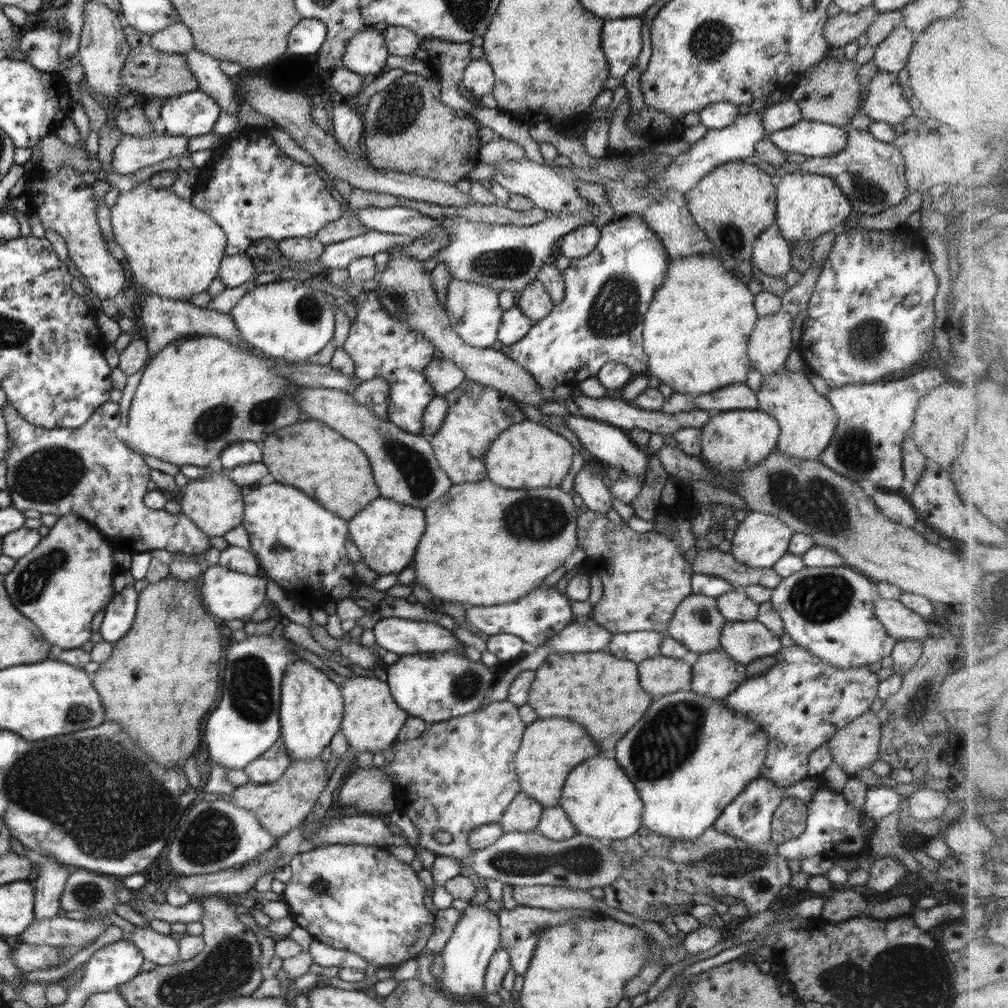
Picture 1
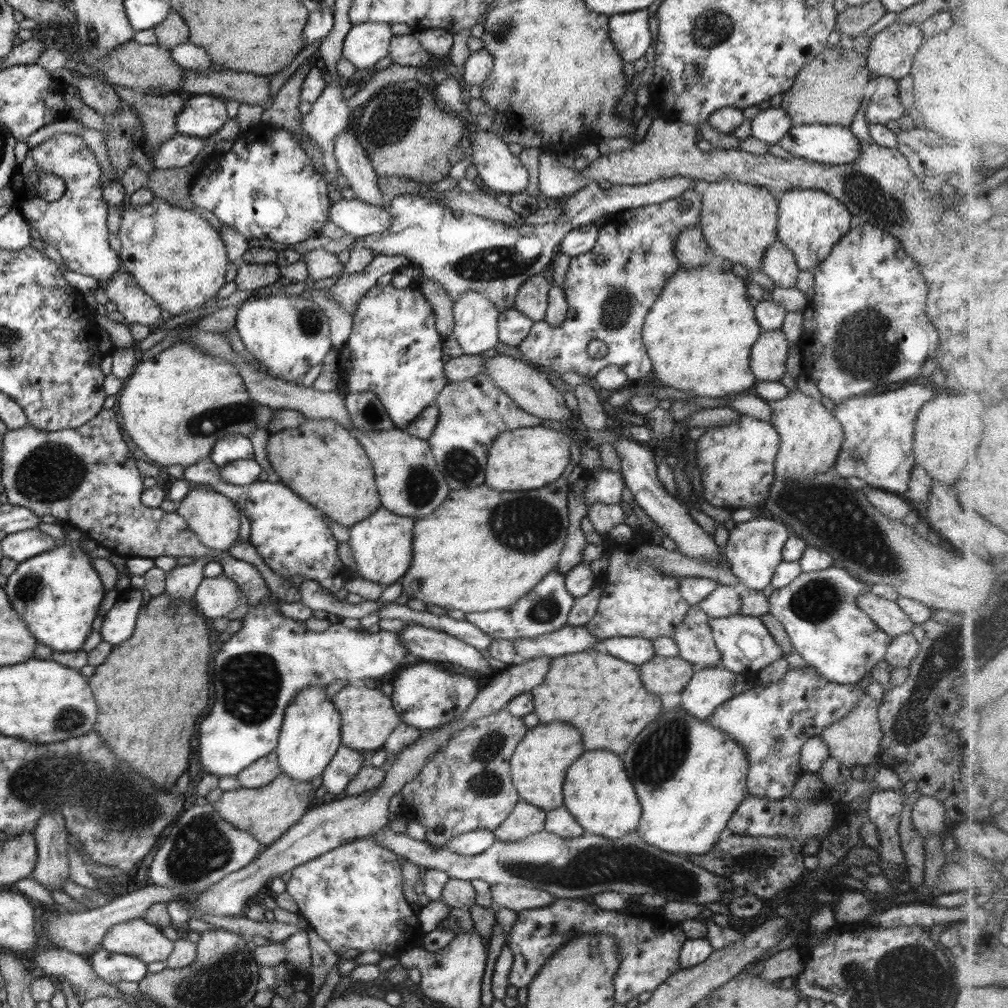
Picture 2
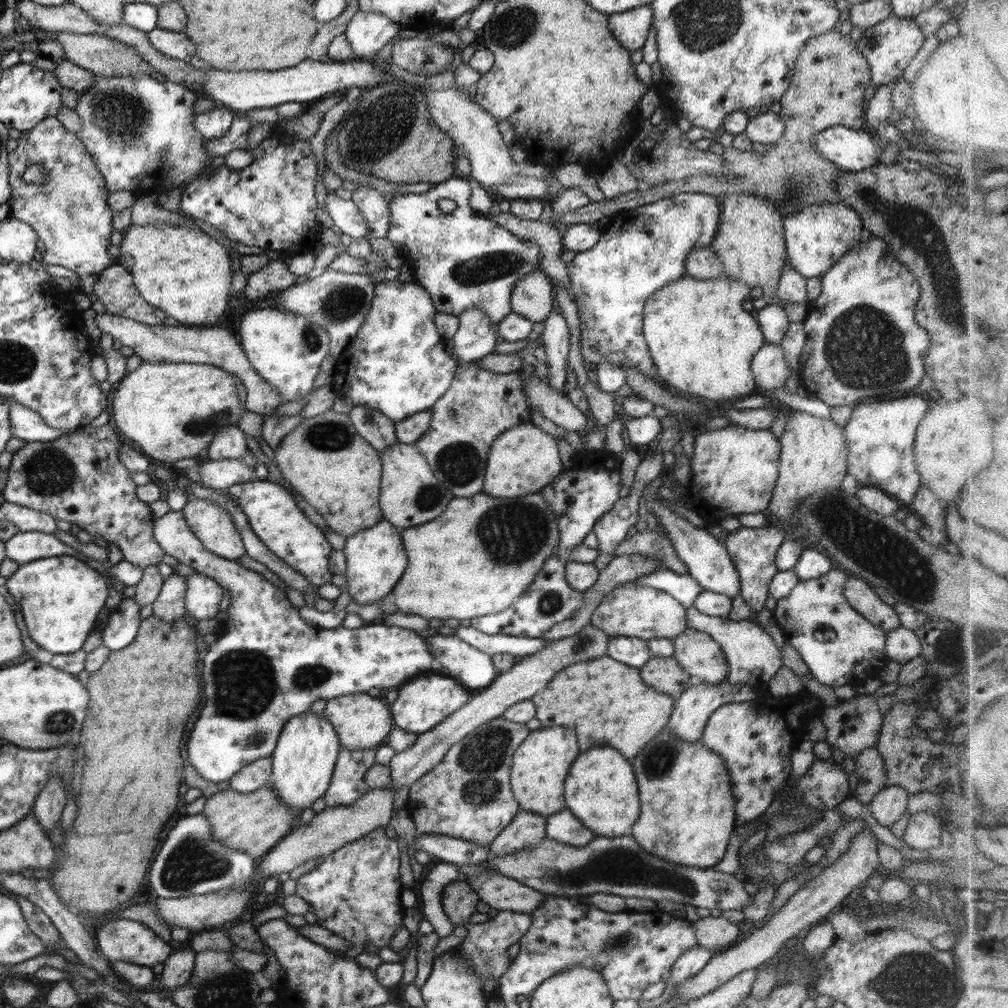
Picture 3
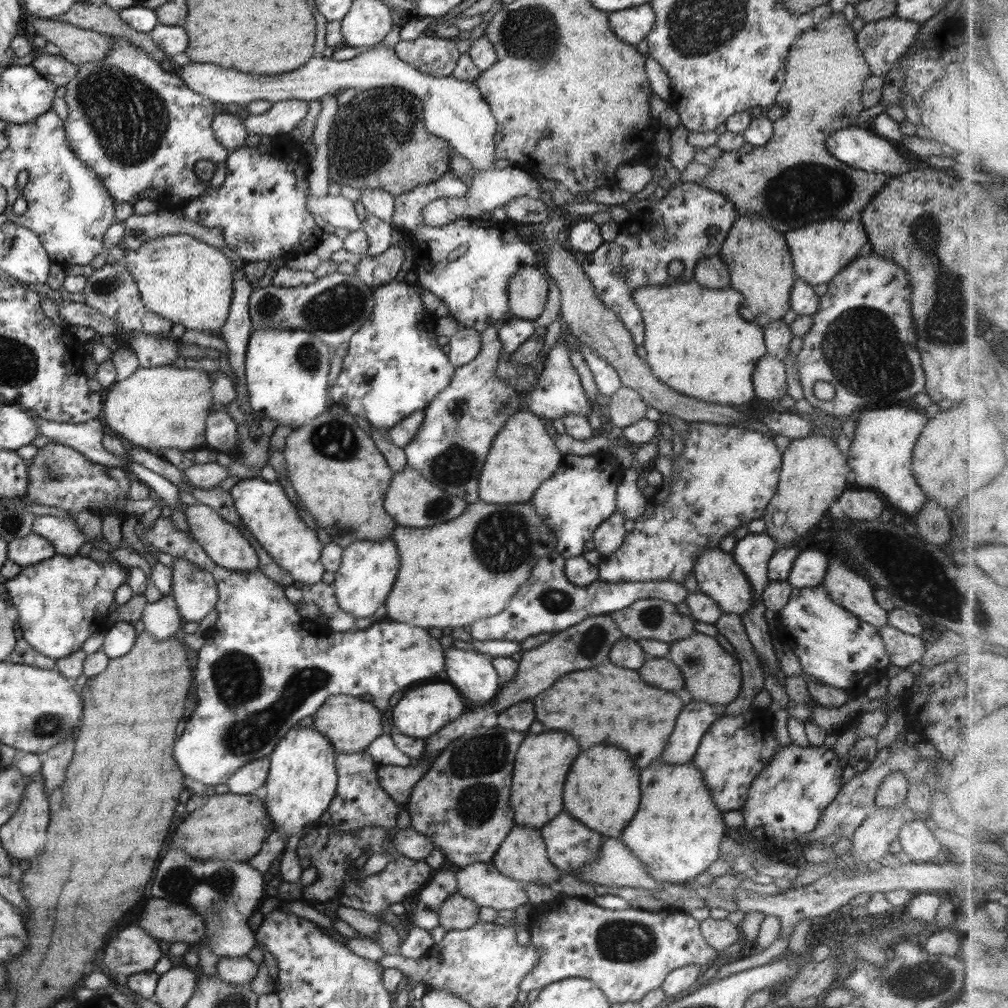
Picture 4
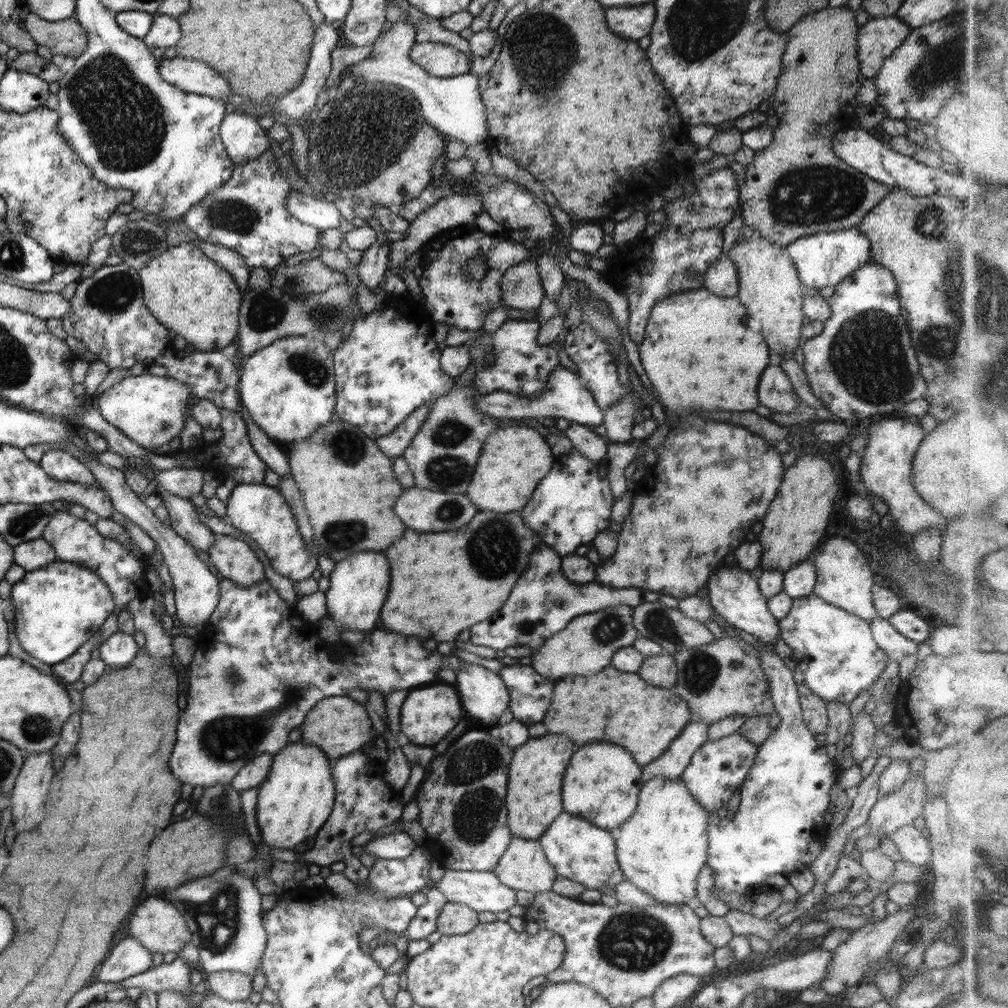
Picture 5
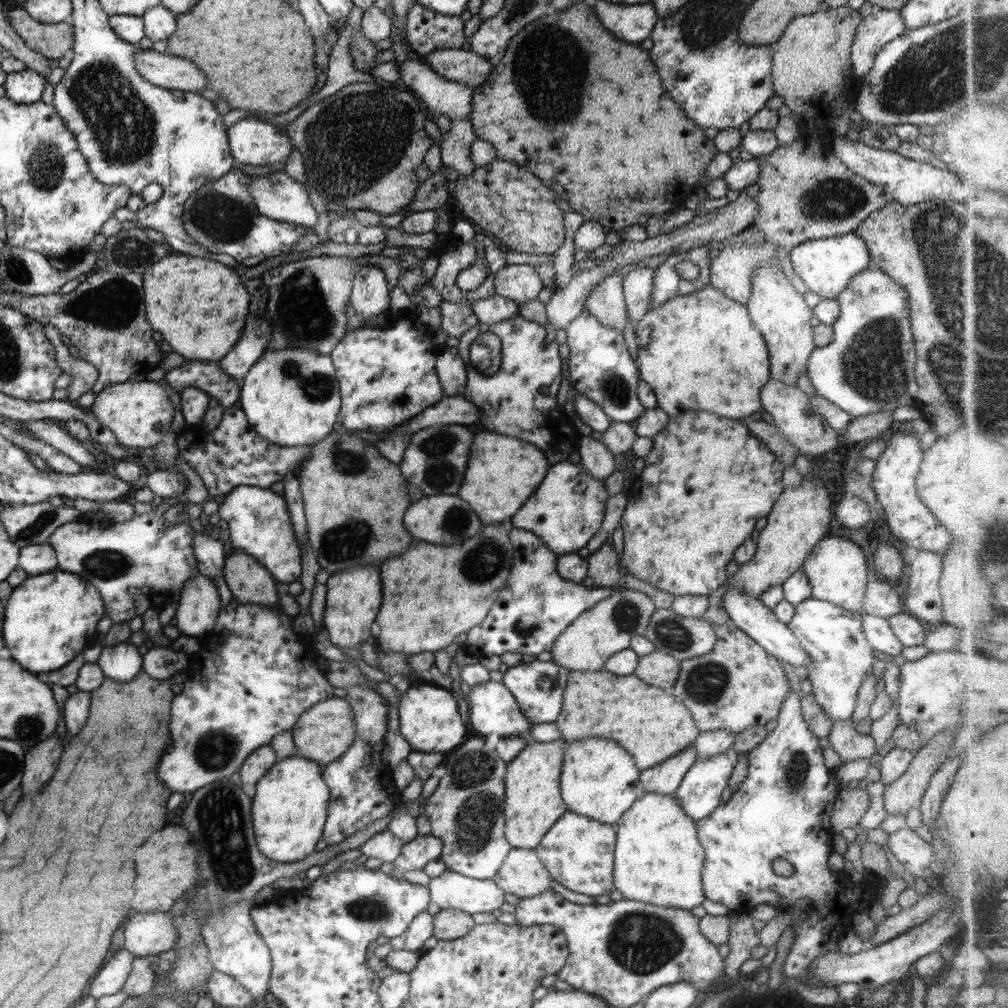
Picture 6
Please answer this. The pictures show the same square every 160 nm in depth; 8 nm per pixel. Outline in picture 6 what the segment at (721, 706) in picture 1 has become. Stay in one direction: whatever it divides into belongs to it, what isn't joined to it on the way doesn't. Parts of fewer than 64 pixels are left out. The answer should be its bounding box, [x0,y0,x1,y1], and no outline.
[614,793,705,910]

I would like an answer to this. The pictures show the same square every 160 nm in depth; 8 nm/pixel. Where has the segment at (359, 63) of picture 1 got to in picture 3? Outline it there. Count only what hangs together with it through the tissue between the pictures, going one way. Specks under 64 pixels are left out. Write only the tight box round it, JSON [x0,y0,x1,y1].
[344,10,401,60]

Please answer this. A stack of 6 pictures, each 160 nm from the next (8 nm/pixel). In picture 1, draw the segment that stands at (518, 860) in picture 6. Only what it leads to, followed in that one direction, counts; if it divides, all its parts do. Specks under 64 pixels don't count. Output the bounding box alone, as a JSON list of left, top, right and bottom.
[500,791,544,832]

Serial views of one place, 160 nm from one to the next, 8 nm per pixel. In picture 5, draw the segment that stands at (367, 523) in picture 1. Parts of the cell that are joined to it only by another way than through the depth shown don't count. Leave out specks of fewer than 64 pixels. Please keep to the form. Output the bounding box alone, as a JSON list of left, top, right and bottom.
[325,551,391,632]

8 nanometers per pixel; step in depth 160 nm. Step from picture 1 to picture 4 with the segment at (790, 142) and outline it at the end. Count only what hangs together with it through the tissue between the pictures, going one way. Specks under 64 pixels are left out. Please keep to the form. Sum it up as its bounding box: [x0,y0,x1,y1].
[826,128,908,176]

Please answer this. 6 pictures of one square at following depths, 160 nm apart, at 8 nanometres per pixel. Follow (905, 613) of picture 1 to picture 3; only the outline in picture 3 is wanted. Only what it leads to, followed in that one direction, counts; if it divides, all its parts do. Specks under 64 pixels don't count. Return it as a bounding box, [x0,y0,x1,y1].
[844,577,901,631]

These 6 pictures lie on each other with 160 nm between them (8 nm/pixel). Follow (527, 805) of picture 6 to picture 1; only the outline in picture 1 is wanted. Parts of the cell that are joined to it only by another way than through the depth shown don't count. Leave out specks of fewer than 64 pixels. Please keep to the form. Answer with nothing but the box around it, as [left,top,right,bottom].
[514,718,600,807]

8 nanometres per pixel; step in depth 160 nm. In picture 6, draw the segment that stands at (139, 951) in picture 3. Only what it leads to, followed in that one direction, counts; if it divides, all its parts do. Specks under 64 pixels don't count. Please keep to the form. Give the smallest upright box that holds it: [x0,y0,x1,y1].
[90,950,134,1000]

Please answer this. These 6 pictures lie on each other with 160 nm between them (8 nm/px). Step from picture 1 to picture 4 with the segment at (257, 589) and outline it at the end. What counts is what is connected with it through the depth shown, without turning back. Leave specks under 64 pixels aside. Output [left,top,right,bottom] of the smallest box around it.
[172,558,219,623]

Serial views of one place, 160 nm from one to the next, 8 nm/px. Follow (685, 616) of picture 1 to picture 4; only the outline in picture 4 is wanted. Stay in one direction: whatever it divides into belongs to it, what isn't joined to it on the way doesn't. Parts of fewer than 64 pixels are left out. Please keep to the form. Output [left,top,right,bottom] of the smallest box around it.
[669,633,741,704]

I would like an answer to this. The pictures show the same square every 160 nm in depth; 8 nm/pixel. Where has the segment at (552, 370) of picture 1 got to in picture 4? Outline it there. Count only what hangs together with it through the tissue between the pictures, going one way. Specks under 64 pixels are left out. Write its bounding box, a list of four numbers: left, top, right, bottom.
[581,181,739,359]

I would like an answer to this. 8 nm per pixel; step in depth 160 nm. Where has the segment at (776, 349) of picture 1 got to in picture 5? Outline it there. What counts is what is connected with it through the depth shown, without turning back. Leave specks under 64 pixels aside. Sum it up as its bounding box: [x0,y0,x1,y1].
[757,363,801,412]

